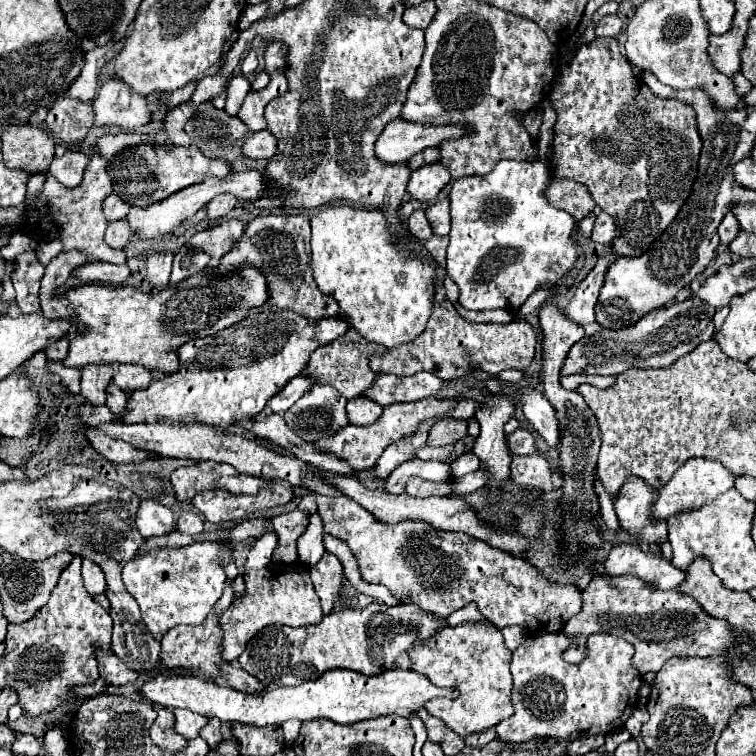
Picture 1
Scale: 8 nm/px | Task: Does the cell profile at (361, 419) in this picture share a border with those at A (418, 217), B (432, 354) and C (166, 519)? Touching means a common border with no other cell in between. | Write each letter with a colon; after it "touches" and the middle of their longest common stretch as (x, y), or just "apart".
A: apart
B: apart
C: apart

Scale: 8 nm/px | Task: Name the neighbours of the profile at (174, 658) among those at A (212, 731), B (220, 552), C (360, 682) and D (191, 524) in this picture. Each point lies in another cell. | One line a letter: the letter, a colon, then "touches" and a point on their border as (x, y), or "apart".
A: apart
B: touches (205, 617)
C: touches (200, 676)
D: apart

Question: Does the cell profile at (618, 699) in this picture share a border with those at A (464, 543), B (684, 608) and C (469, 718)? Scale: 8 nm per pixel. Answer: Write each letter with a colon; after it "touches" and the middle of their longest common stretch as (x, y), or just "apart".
A: touches (544, 630)
B: touches (585, 648)
C: touches (510, 692)

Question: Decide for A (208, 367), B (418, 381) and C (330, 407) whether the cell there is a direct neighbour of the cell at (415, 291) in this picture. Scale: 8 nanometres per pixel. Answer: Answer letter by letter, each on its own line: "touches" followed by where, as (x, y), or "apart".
A: touches (346, 319)
B: apart
C: apart

